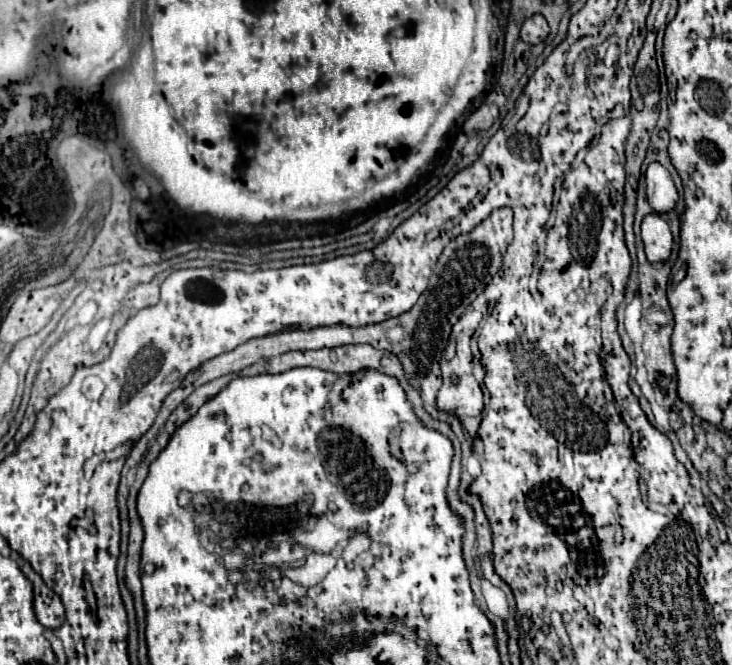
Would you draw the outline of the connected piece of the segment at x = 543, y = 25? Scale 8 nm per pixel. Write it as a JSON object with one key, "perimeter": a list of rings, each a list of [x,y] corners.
{"perimeter":[[[543,15],[529,17],[521,27],[521,39],[529,45],[539,45],[549,35],[549,27]]]}

